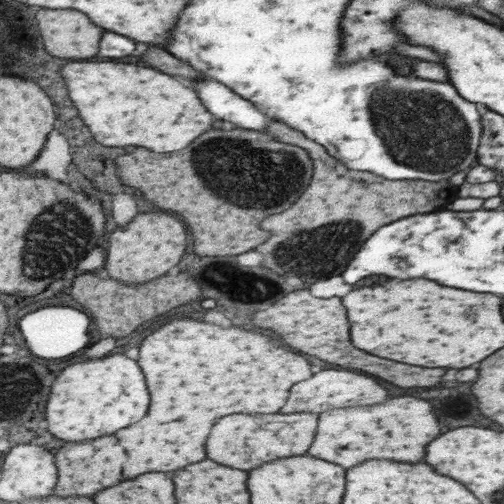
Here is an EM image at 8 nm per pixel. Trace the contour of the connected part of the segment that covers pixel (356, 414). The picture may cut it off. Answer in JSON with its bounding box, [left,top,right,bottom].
[306,396,438,470]

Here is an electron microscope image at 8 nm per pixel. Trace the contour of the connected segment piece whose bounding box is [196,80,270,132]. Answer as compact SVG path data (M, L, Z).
M196 80L196 92L200 92L200 100L208 102L208 112L212 112L216 118L228 120L236 124L236 128L252 128L262 132L267 129L270 118L264 111L224 84L216 80Z

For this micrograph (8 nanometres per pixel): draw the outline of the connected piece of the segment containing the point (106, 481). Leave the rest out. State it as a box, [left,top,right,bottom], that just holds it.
[55,436,124,496]

